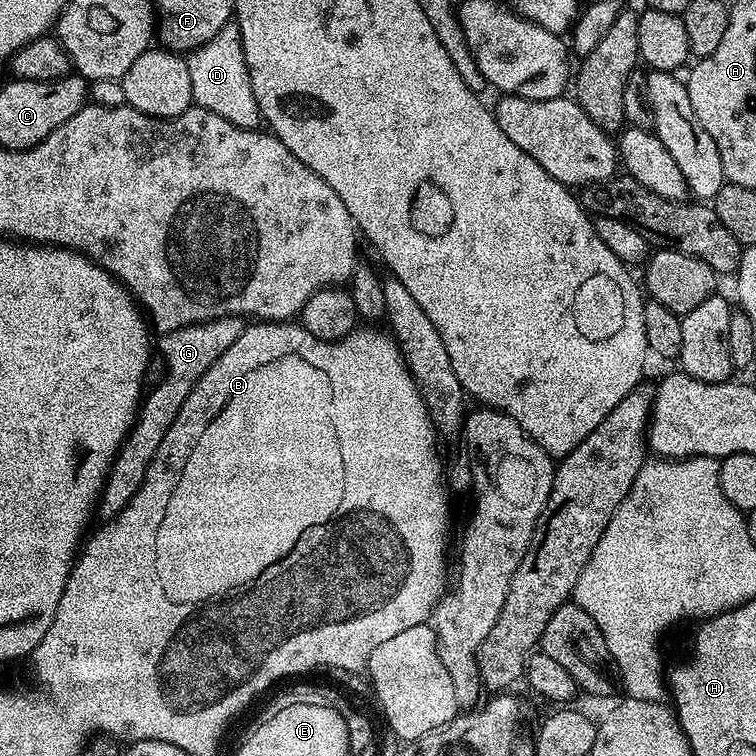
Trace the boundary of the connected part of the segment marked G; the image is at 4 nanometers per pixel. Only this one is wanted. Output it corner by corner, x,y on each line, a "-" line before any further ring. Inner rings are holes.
219,316
207,324
182,326
182,330
170,330
159,337
158,352
165,358
165,377
141,399
136,421
112,459
112,469
108,471
104,491
98,501
99,515
104,515
104,518
117,516
128,505
130,498
138,494
146,478
146,470
158,446
162,446
162,438
166,438
166,430
174,426
174,418
178,418
178,410
182,410
182,402
186,402
198,378
202,378
202,374
206,374
206,370
210,370
210,366
214,366
214,362
218,362
218,358
222,358
234,342
238,342
245,327
245,321
239,316

